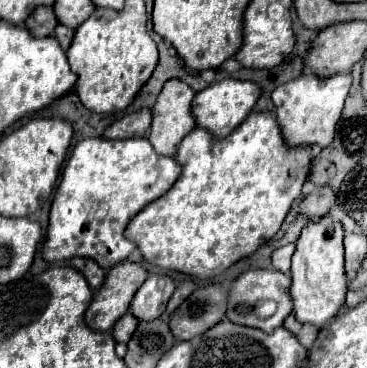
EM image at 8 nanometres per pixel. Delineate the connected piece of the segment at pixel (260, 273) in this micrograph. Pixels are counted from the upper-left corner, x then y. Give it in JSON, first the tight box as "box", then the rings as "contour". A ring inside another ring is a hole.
{"box":[226,270,292,332],"contour":[[[246,270],[242,272],[238,278],[234,278],[232,282],[232,288],[228,292],[228,304],[226,304],[226,318],[234,324],[242,324],[242,326],[252,326],[252,328],[260,328],[264,332],[272,332],[274,328],[282,326],[284,318],[292,312],[292,298],[290,298],[290,284],[292,284],[292,278],[290,274],[282,274],[278,270]],[[264,298],[272,298],[276,300],[278,304],[278,310],[274,316],[262,320],[254,314],[254,304],[258,300],[264,300]]]}

